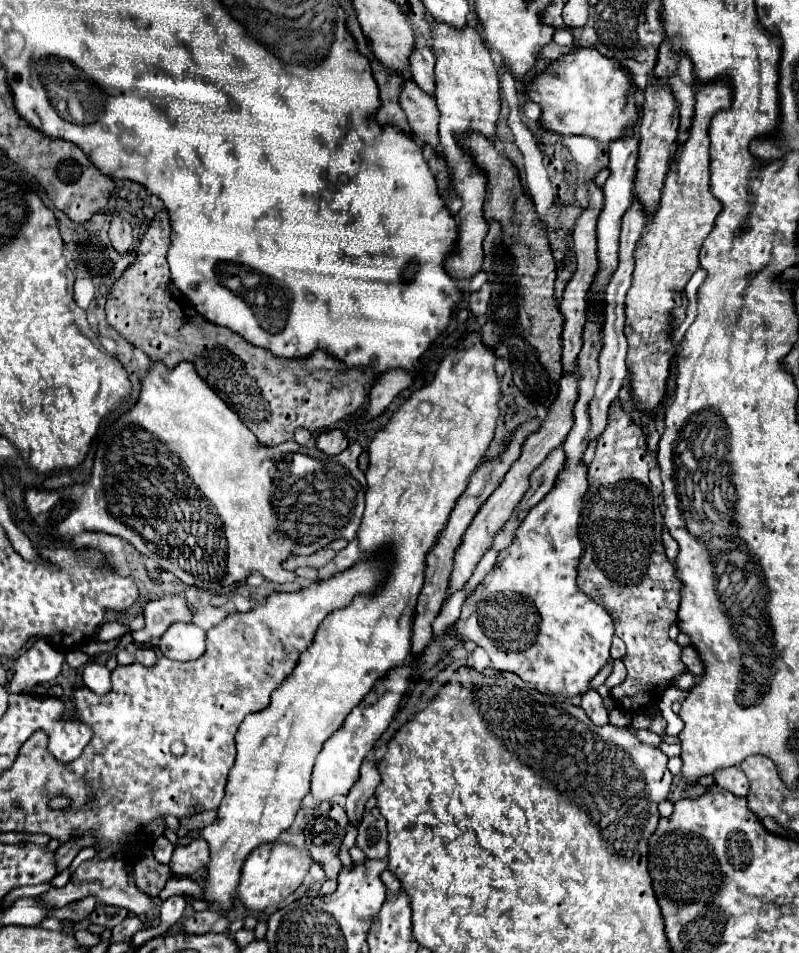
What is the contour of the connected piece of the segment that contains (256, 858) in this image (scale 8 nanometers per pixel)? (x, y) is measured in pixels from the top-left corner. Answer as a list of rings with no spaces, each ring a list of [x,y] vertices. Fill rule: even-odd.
[[[268,842],[254,848],[242,868],[242,878],[238,886],[238,898],[250,910],[266,910],[268,906],[278,906],[284,898],[288,898],[304,880],[312,858],[300,848],[284,842]]]

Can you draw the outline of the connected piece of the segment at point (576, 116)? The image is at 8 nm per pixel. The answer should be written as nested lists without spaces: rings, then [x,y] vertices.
[[[576,48],[576,52],[570,52],[568,56],[548,64],[548,68],[544,68],[534,80],[526,84],[526,94],[542,108],[540,126],[562,136],[590,136],[602,144],[610,144],[618,140],[626,130],[634,128],[638,120],[636,88],[630,82],[628,72],[618,64],[618,60],[608,60],[594,48]]]

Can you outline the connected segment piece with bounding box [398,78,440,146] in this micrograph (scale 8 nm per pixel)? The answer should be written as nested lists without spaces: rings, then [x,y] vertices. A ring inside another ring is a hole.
[[[412,78],[402,82],[402,92],[398,98],[398,104],[408,116],[408,124],[412,128],[412,134],[430,146],[438,144],[438,108],[436,108],[436,98],[428,96],[426,92],[420,92],[416,88],[416,82]]]

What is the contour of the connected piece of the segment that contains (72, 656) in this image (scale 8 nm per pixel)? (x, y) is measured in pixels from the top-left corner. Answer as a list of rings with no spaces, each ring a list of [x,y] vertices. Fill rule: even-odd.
[[[72,650],[72,652],[66,654],[66,662],[68,662],[74,670],[78,670],[78,668],[82,668],[82,666],[88,662],[88,654],[82,652],[82,650]]]

